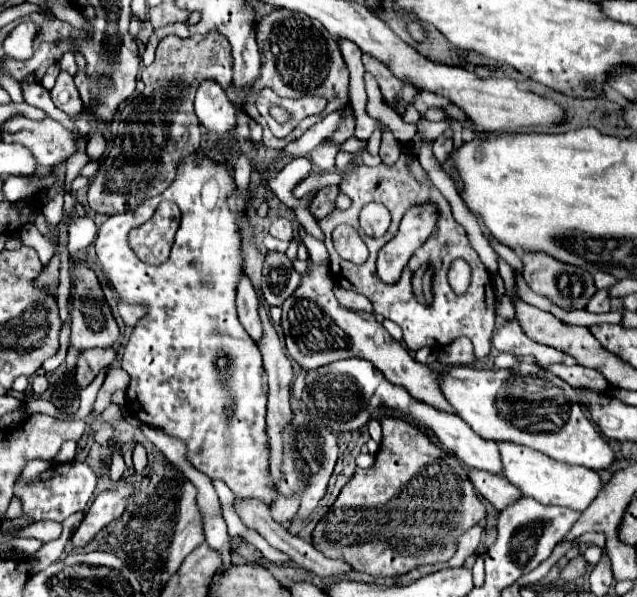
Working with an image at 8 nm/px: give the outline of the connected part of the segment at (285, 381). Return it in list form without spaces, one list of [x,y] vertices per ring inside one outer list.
[[[261,306],[259,308],[259,314],[261,314],[261,322],[263,322],[263,338],[259,342],[259,350],[263,354],[263,366],[265,366],[265,372],[269,376],[269,404],[267,404],[267,434],[269,434],[269,442],[271,442],[271,474],[275,478],[275,482],[279,480],[281,472],[279,472],[279,464],[281,464],[281,456],[283,456],[283,444],[281,444],[281,432],[283,428],[289,424],[291,420],[291,380],[293,380],[293,368],[291,368],[291,360],[287,358],[283,346],[281,346],[281,340],[275,332],[275,326],[273,322],[269,320],[269,314],[267,310]]]

